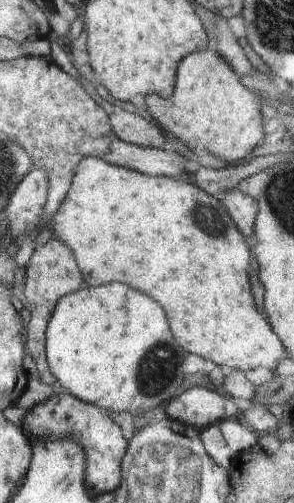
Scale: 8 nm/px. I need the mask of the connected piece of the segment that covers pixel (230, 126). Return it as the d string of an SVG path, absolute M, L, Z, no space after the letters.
M214 50L185 55L177 65L172 95L161 98L148 94L144 101L145 110L160 129L169 131L190 150L202 147L227 164L244 159L263 138L260 107L264 95L242 87L231 67Z

